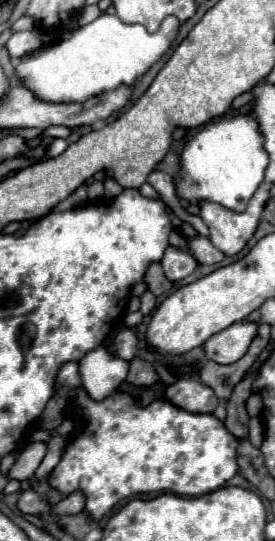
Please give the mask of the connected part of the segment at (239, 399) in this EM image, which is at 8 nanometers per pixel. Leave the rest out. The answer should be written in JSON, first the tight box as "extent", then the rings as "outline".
{"extent":[225,372,257,438],"outline":[[[257,372],[247,374],[233,390],[229,402],[227,402],[227,418],[225,418],[225,426],[227,430],[235,436],[235,438],[247,438],[247,424],[249,424],[249,414],[245,408],[247,398],[253,394],[253,380],[255,380]]]}

